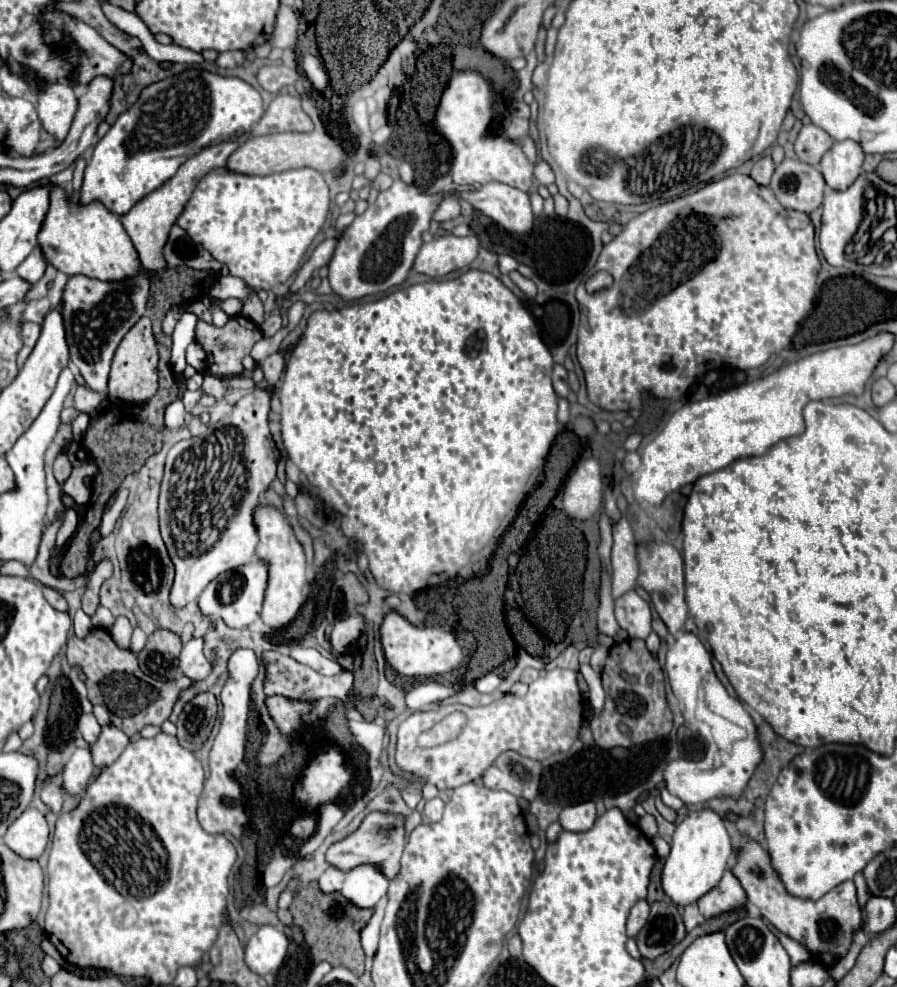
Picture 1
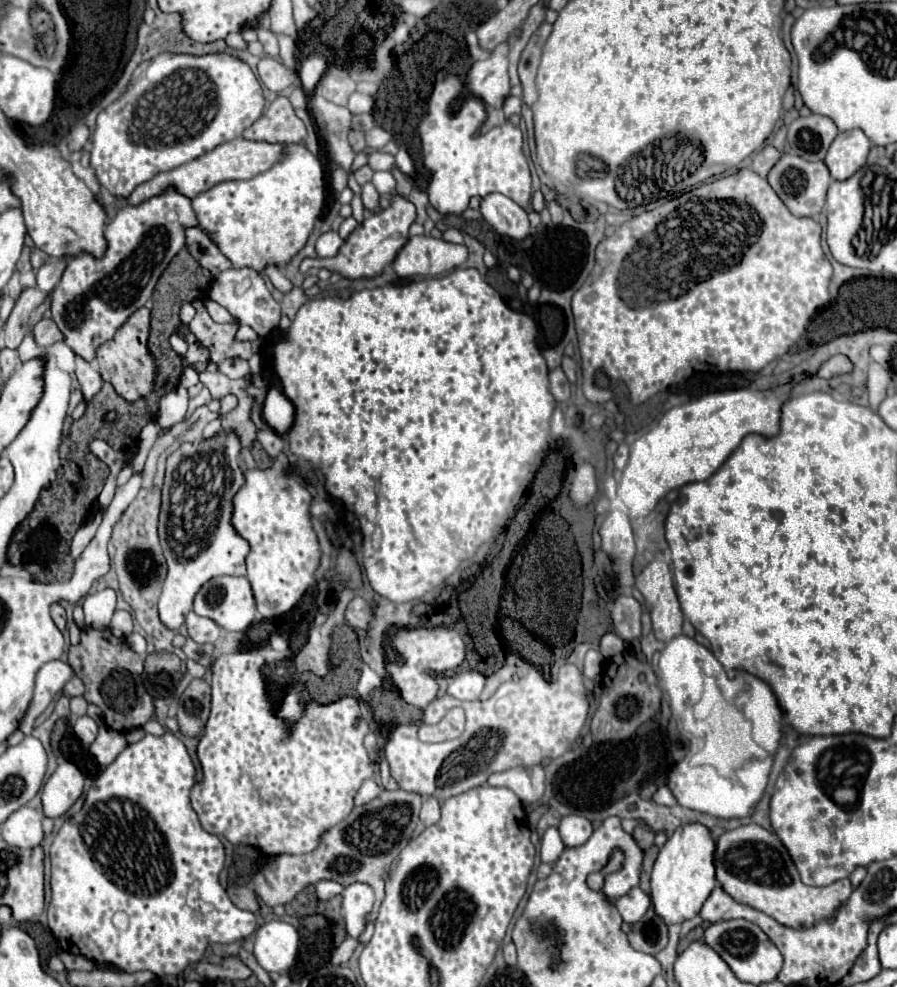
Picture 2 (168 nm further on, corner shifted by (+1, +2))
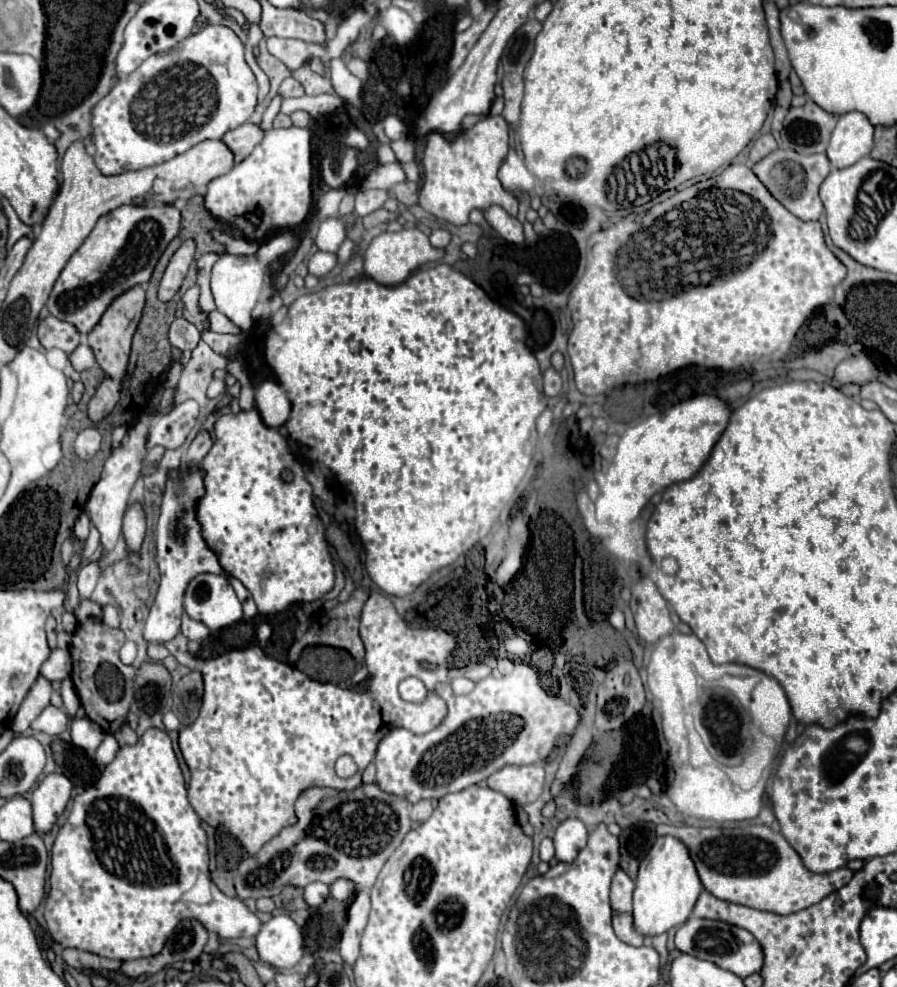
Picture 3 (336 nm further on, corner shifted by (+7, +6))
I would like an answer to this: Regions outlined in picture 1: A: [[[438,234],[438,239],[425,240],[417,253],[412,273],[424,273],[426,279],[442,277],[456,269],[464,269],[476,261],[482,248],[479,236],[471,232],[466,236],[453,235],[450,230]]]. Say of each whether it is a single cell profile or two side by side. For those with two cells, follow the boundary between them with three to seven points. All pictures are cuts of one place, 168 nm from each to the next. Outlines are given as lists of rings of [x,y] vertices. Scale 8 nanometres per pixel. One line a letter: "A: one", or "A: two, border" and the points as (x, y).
A: one

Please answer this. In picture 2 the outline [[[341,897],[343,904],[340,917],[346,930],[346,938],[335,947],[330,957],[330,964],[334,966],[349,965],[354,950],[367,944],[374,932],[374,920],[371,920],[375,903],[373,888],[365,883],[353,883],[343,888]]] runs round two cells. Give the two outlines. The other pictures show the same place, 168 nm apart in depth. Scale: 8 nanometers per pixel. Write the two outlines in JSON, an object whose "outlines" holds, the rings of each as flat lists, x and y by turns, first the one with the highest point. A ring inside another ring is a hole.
{"outlines":[[[353,883,343,888,341,897,343,904,340,917,346,936,358,939,371,921,375,903,373,888,365,883]],[[371,920,366,926,363,934,358,939,352,939,346,936,339,946,335,947,332,957,330,957,330,964,334,966,349,965,349,959,354,954,354,950,361,945,367,944,370,941,374,932,374,920]]]}

